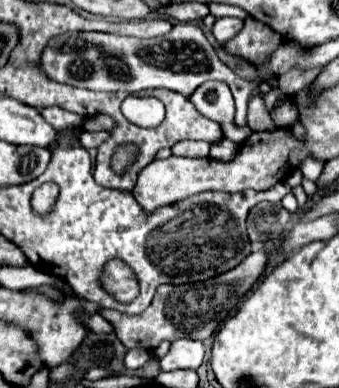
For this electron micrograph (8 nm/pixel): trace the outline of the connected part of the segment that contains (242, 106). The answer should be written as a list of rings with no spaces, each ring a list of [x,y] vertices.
[[[176,24],[166,36],[152,40],[136,40],[128,36],[104,34],[104,32],[70,32],[68,36],[56,36],[48,42],[40,56],[40,70],[54,82],[88,90],[126,90],[138,92],[146,88],[168,88],[190,96],[204,80],[224,80],[236,100],[234,124],[244,128],[248,124],[248,96],[252,94],[252,82],[236,76],[216,54],[204,32],[194,24]]]

